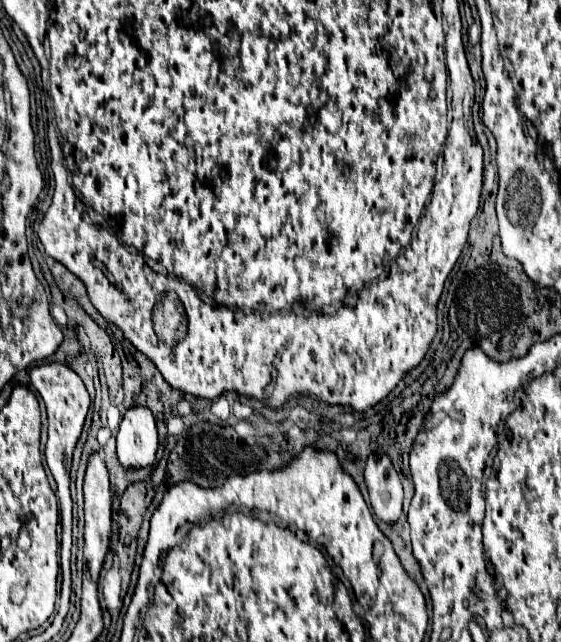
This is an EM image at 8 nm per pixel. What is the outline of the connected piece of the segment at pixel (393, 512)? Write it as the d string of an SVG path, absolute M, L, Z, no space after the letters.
M372 453L364 469L366 487L370 493L370 505L376 517L394 525L402 513L402 483L394 471L386 453Z

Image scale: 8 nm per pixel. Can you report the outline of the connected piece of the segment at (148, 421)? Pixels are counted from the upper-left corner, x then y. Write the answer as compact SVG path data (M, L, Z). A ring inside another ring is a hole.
M130 407L116 435L116 457L124 469L140 469L154 463L158 449L156 421L148 407Z

